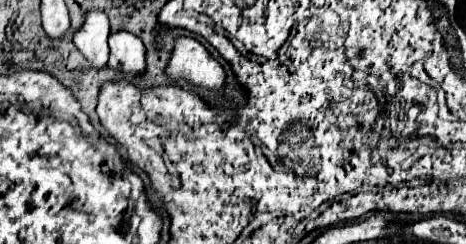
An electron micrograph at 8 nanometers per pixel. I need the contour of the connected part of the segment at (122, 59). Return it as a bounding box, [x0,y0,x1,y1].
[109,32,147,76]

